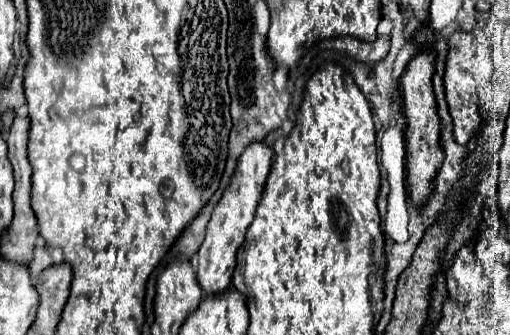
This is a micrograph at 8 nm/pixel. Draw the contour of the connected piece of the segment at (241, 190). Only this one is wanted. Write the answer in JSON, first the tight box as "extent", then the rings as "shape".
{"extent":[197,142,273,296],"shape":[[[263,142],[247,146],[237,162],[231,184],[225,188],[223,198],[217,202],[217,206],[213,210],[211,222],[207,224],[205,242],[201,244],[201,248],[197,252],[197,256],[199,256],[197,280],[199,280],[199,286],[205,296],[221,294],[221,292],[229,290],[229,286],[231,286],[231,276],[233,276],[235,262],[237,262],[237,250],[241,248],[241,244],[245,240],[245,232],[247,232],[249,224],[253,222],[255,210],[263,196],[265,182],[267,182],[267,176],[271,170],[271,160],[273,160],[273,152]]]}

